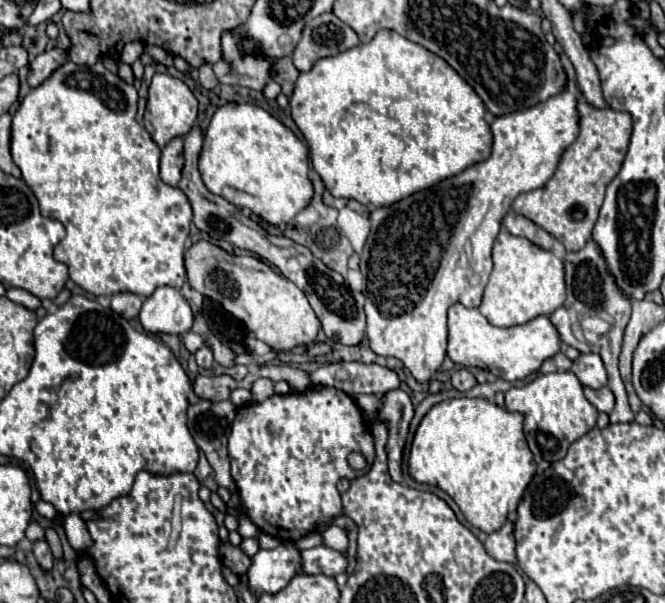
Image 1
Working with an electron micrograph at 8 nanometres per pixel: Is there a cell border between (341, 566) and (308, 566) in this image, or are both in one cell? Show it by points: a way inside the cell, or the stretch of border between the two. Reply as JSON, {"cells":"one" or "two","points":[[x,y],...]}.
{"cells":"one","points":[[330,566],[323,553],[314,553]]}

